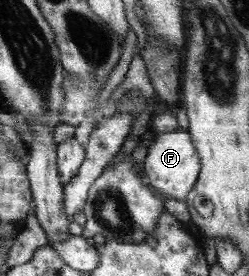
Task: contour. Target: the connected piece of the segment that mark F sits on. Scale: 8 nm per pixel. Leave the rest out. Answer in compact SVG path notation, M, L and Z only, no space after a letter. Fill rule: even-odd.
M177 128L172 133L158 134L154 145L147 150L144 169L151 189L176 200L186 201L190 192L194 190L202 170L201 157L196 151L195 142L189 130L185 132Z

